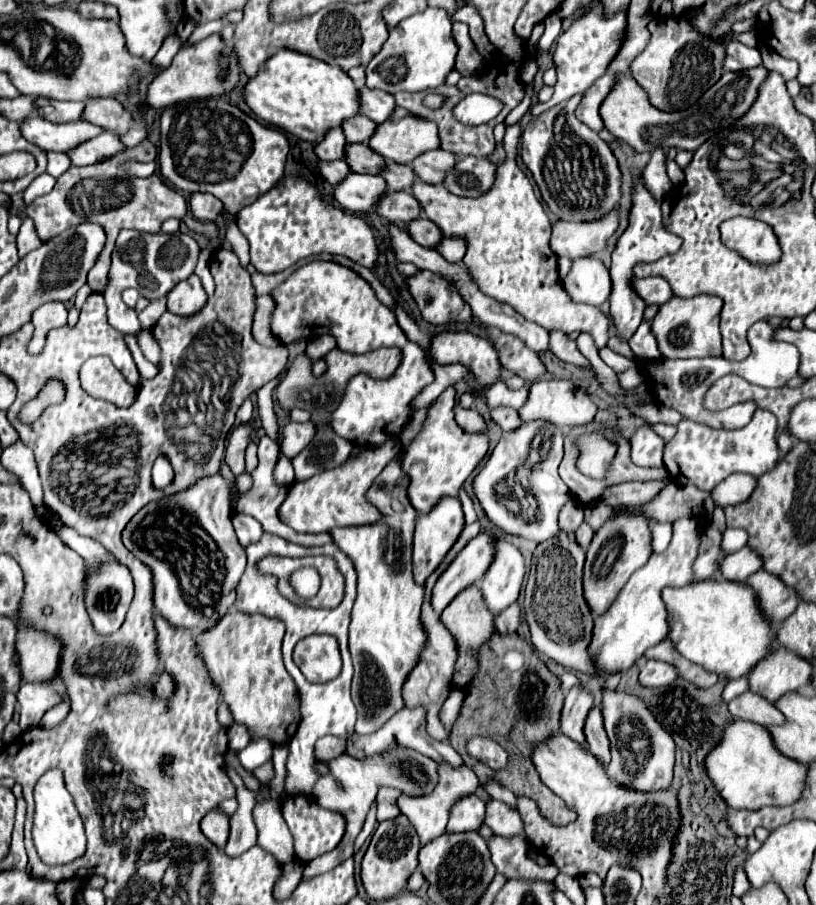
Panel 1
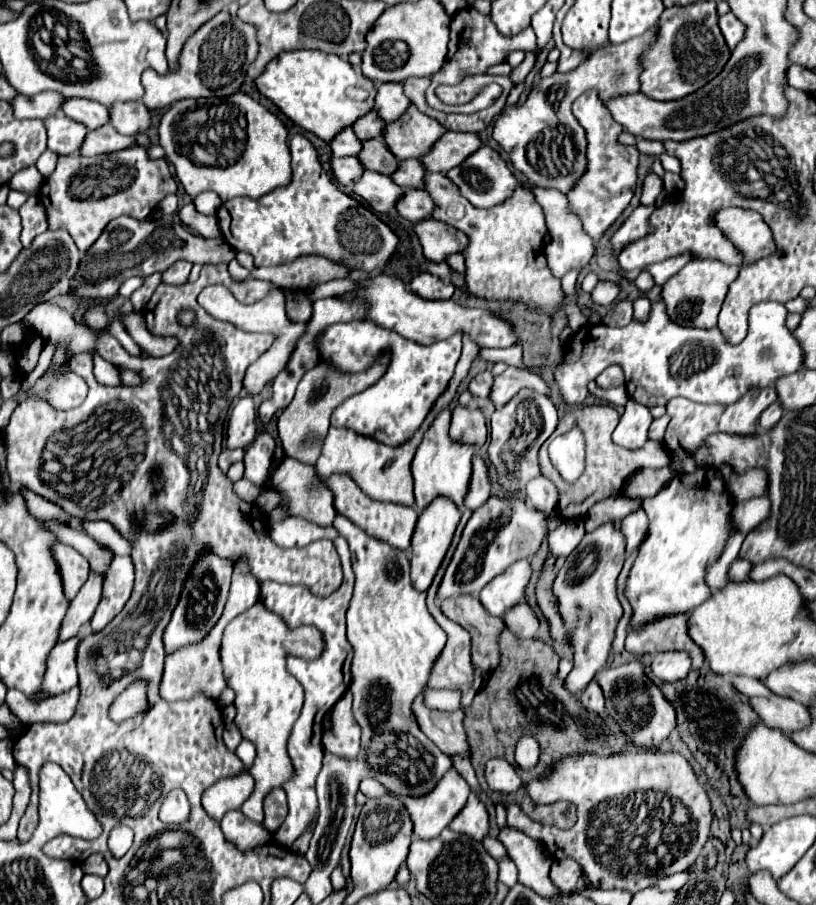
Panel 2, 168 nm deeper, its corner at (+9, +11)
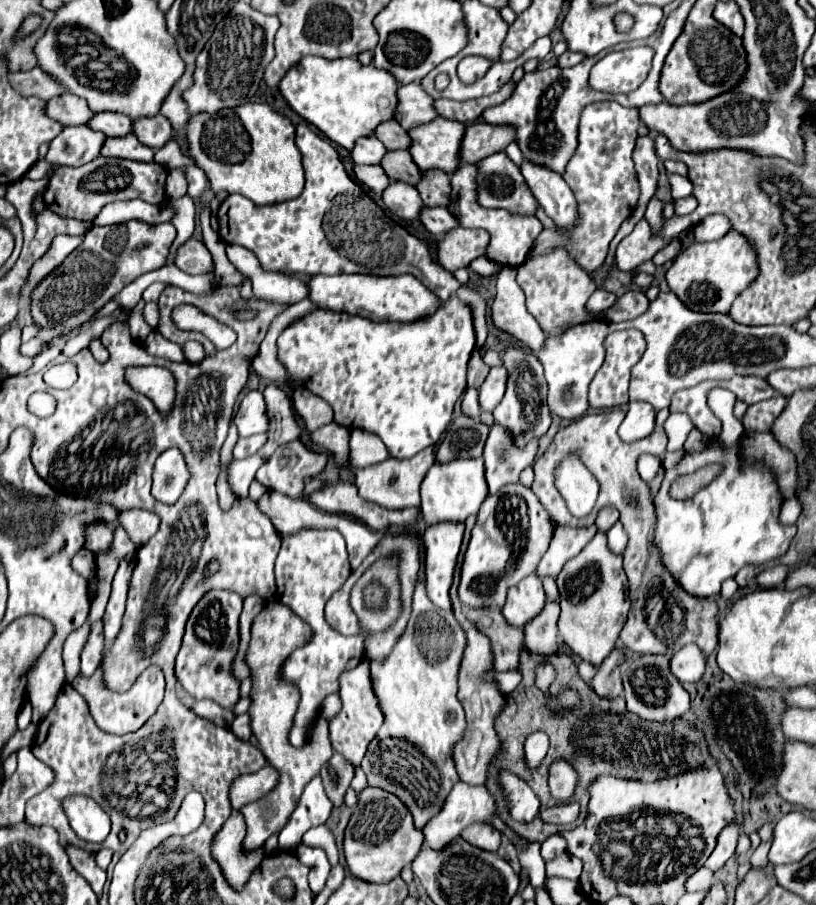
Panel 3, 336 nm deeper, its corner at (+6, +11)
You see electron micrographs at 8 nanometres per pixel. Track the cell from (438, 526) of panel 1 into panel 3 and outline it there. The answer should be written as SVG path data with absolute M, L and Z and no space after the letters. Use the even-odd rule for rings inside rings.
M433 524L425 530L423 534L423 544L425 544L425 578L427 578L427 596L435 606L441 610L453 612L451 606L451 584L453 584L453 574L457 566L457 556L463 540L463 524Z

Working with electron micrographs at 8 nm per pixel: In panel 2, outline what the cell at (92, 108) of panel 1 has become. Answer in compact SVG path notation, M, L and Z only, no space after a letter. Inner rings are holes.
M118 102L110 106L110 124L120 132L120 134L128 134L134 136L136 132L146 132L148 124L150 124L150 112L142 102Z

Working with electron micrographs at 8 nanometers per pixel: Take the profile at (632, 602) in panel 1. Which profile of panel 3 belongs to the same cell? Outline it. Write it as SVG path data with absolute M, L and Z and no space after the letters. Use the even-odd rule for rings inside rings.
M715 438L707 440L705 450L687 452L673 470L665 472L663 484L655 496L655 544L661 550L663 564L693 596L715 598L721 592L723 580L735 576L741 568L773 562L787 552L797 528L779 522L785 498L779 492L773 472L771 476L759 476L759 472L765 474L765 470L771 472L765 462L745 456L739 442L735 446L725 446ZM711 462L725 464L725 470L715 480L703 486L689 500L673 500L669 496L669 486L677 476L691 474Z

